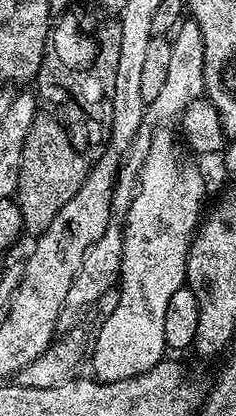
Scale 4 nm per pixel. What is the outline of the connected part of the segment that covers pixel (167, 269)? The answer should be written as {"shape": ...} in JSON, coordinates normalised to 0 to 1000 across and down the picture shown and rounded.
{"shape":[[[661,315],[644,327],[644,346],[614,373],[585,413],[585,438],[568,466],[534,500],[542,538],[521,538],[525,587],[517,589],[517,627],[508,630],[508,668],[500,692],[508,721],[500,743],[466,752],[449,781],[432,781],[432,800],[415,800],[407,834],[381,856],[386,899],[432,921],[479,921],[559,909],[576,899],[619,897],[653,875],[703,853],[703,743],[720,733],[720,714],[788,673],[788,627],[814,577],[839,563],[856,536],[847,505],[864,498],[864,430],[822,394],[746,356],[746,334],[712,315]]]}

